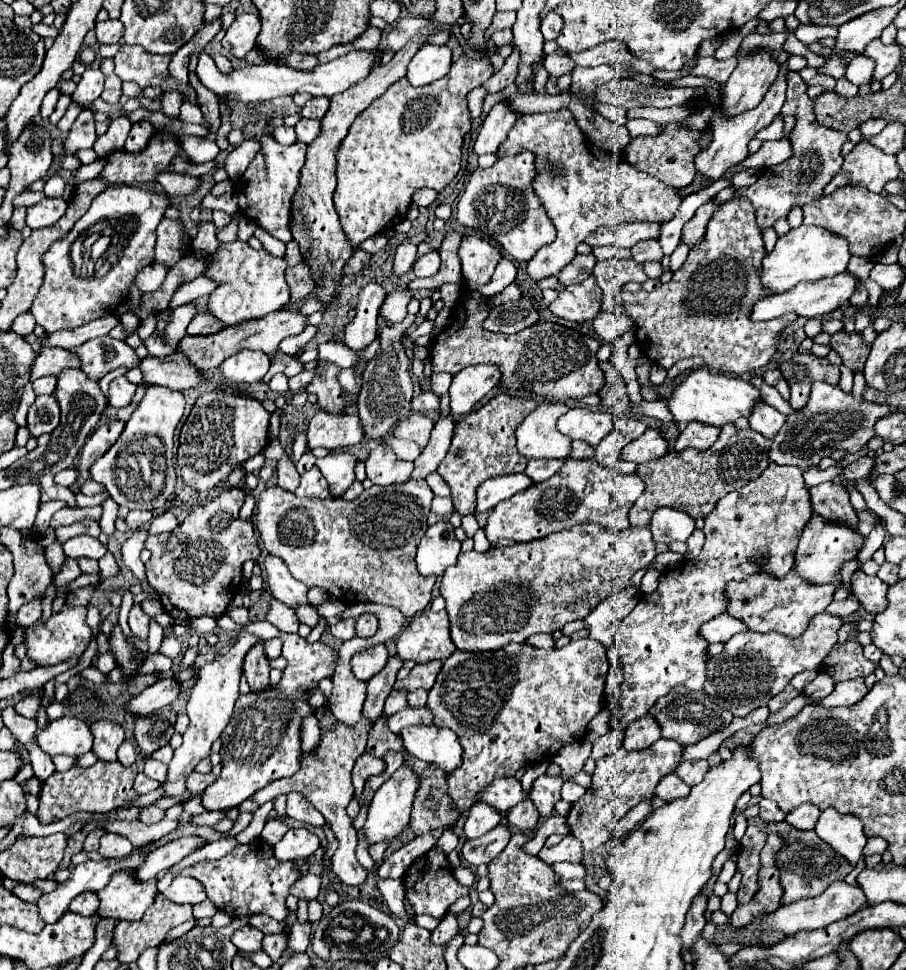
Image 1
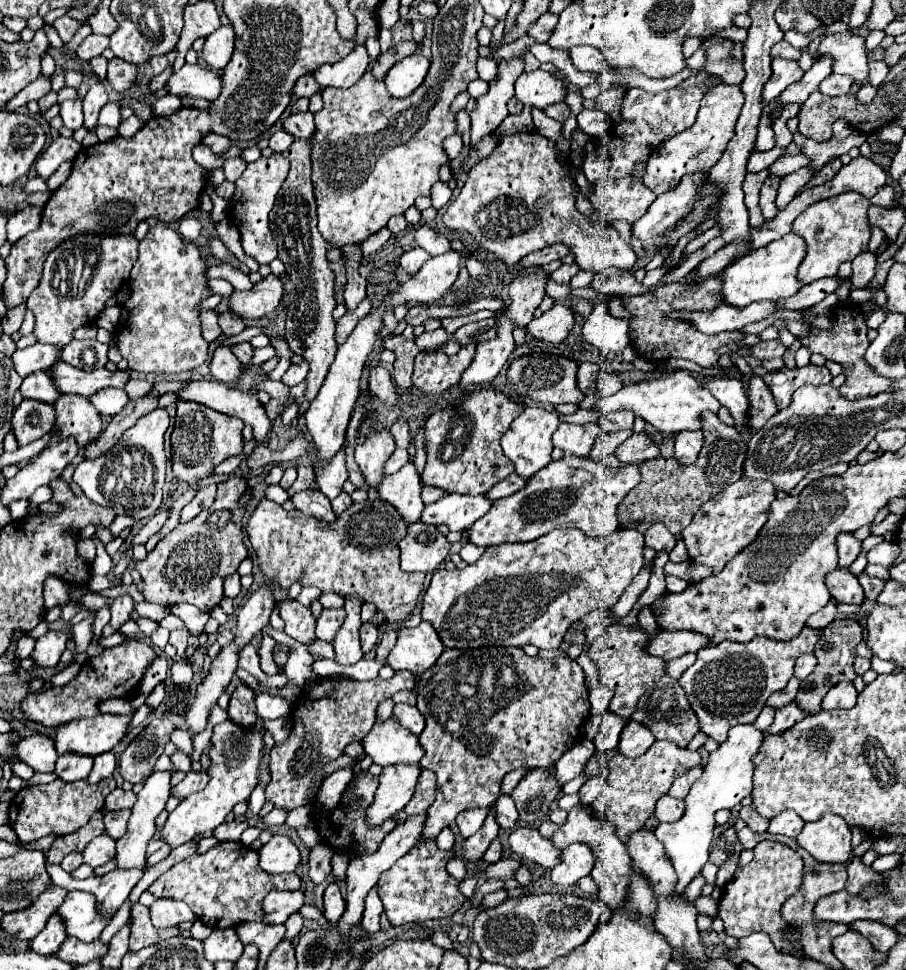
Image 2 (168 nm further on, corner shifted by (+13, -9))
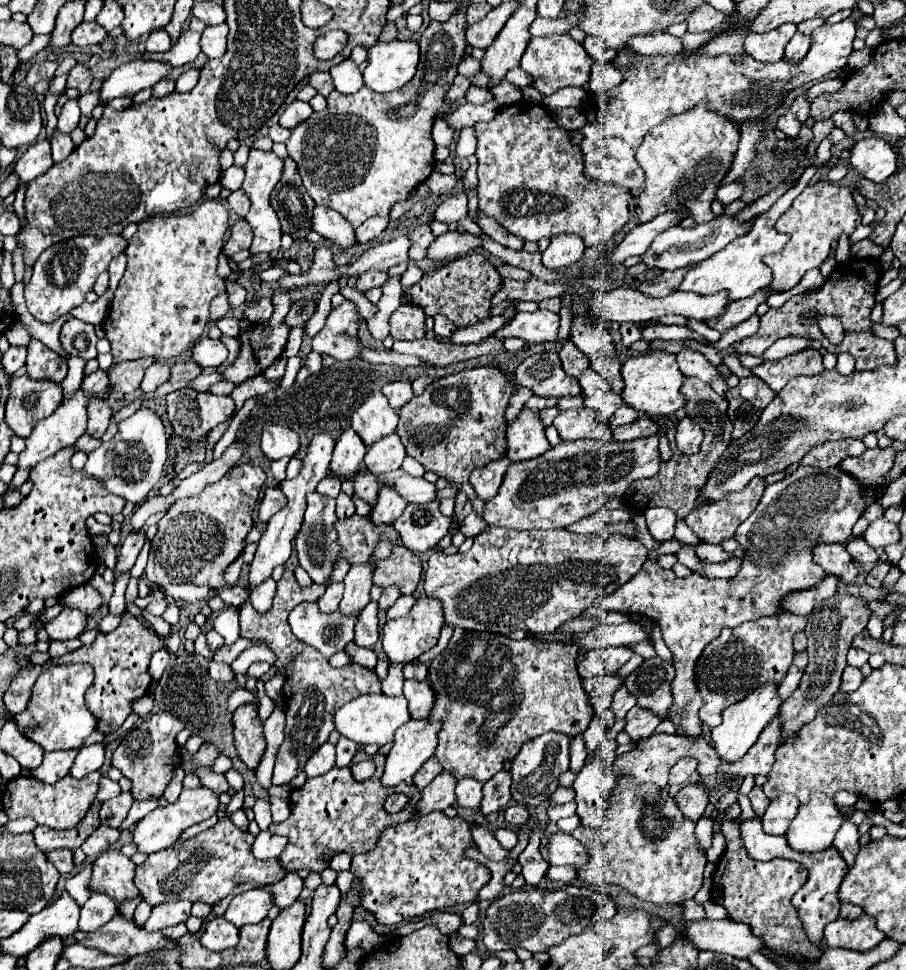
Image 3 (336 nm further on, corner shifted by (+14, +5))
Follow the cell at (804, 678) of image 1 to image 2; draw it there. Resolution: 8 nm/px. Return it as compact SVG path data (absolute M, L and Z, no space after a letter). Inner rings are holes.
M803 654L803 656L797 660L797 664L795 664L795 676L797 676L799 680L807 678L807 676L813 672L815 664L817 664L815 654Z

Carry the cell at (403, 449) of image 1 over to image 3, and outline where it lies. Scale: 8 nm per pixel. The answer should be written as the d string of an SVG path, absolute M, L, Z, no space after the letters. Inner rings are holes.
M392 434L392 436L384 436L384 440L378 440L376 444L372 444L372 448L368 448L364 456L364 466L374 474L384 474L398 470L404 456L406 450L400 436Z

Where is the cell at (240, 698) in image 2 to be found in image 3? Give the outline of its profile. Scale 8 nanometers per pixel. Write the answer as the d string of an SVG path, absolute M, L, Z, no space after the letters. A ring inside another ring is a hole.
M242 704L232 714L234 724L234 744L238 750L240 760L250 768L256 770L266 742L262 734L262 720L258 718L258 706L256 704Z

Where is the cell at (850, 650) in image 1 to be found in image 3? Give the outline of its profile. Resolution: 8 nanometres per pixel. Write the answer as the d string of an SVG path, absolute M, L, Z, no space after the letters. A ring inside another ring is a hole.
M834 594L826 602L818 604L812 614L808 616L808 628L804 630L808 636L808 666L800 680L796 692L780 706L782 722L784 722L784 736L792 736L802 728L804 722L816 716L818 708L822 708L840 688L840 676L846 668L846 654L852 646L854 636L858 636L870 618L870 608L864 598L848 596L848 594Z

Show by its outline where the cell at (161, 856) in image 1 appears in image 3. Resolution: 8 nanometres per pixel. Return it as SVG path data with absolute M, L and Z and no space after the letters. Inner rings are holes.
M92 892L80 912L80 930L92 932L104 926L108 920L112 920L112 916L118 914L116 906L118 904L116 900L112 900L112 896L104 892Z

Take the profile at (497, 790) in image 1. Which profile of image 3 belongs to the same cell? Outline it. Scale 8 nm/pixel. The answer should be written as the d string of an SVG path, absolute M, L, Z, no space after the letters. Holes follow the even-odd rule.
M508 804L502 816L508 824L524 824L528 820L528 810L524 808L524 804Z

